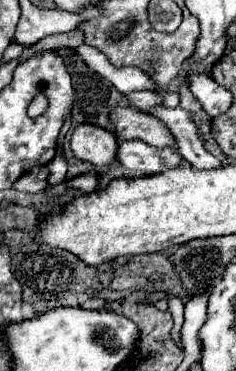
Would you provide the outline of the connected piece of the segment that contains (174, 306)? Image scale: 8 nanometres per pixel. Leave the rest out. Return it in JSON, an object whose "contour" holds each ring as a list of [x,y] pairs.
{"contour":[[[169,296],[169,312],[173,314],[173,328],[171,330],[171,335],[175,343],[183,348],[181,339],[180,339],[180,330],[184,322],[184,309],[185,304],[181,298],[173,298]]]}

